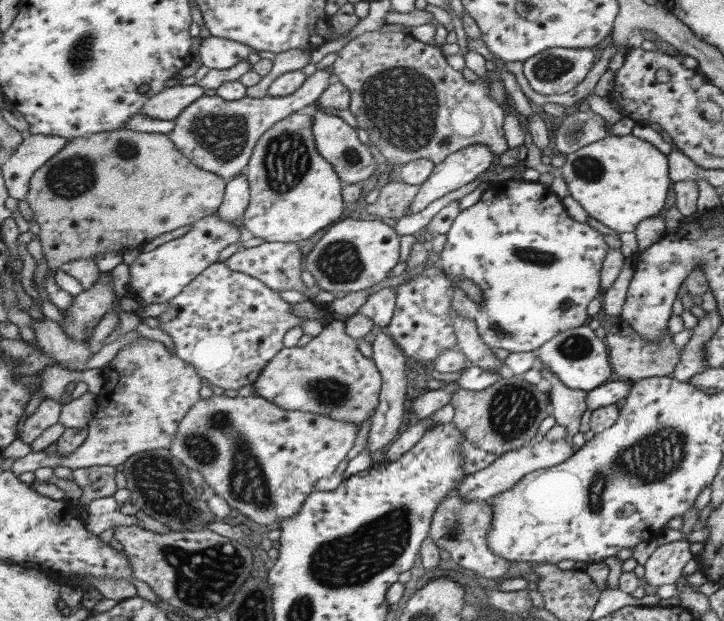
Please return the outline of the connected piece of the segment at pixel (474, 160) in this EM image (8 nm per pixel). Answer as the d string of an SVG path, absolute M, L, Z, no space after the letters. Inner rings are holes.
M484 142L450 154L445 161L435 165L434 172L422 184L419 194L410 206L410 212L406 215L423 212L431 202L473 182L477 176L491 168L493 160L494 151Z

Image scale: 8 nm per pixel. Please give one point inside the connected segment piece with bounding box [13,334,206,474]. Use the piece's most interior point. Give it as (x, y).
(147, 392)

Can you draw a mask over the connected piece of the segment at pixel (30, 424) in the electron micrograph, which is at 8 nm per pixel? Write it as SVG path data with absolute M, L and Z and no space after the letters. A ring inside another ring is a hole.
M43 398L40 407L25 420L19 438L28 445L37 440L49 426L59 422L63 407L59 401Z

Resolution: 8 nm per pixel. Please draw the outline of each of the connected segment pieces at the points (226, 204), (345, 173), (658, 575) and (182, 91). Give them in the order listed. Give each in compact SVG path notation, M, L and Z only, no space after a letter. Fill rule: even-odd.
M245 173L229 180L226 186L226 196L218 214L230 224L243 224L247 207L250 205L250 184Z
M313 108L312 112L314 113L314 133L318 151L331 162L345 185L369 181L379 164L369 151L369 147L361 142L359 134L357 134L357 127L349 126L339 115L325 113L316 108Z
M683 539L657 545L643 565L642 578L649 586L673 584L681 576L681 568L692 557L689 543Z
M198 83L167 87L162 93L150 98L141 112L153 118L175 120L202 96L205 96L205 89Z

